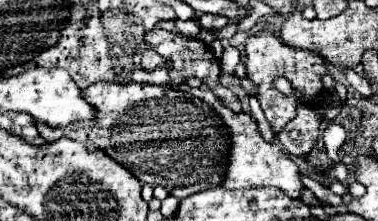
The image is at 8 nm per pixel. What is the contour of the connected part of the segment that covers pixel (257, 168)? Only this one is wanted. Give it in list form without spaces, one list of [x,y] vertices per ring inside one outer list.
[[[212,97],[210,105],[218,111],[218,115],[224,119],[224,123],[230,129],[232,135],[232,151],[230,151],[230,165],[228,165],[228,173],[226,179],[222,183],[224,189],[250,189],[250,187],[278,187],[282,189],[286,195],[300,199],[304,193],[304,183],[302,183],[302,175],[298,165],[292,161],[290,155],[286,155],[278,145],[272,145],[268,141],[264,141],[264,137],[258,131],[256,121],[240,111],[228,111],[228,107],[220,105],[216,97]]]

